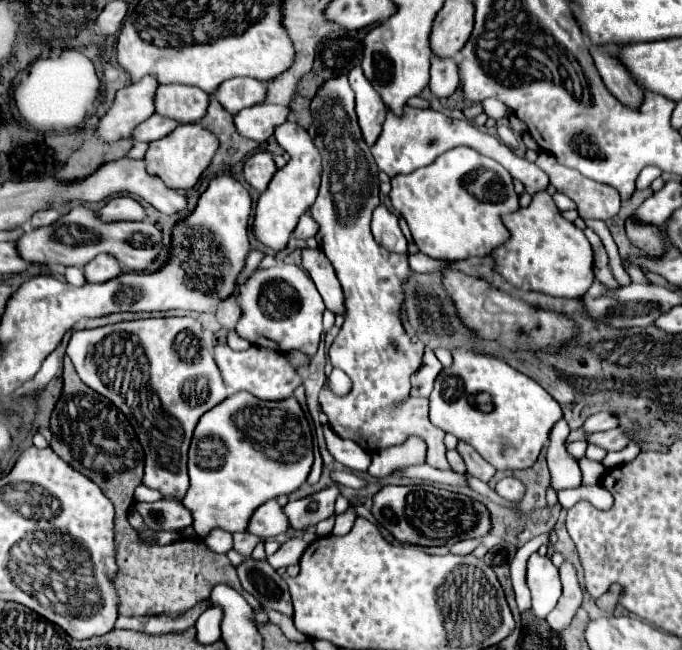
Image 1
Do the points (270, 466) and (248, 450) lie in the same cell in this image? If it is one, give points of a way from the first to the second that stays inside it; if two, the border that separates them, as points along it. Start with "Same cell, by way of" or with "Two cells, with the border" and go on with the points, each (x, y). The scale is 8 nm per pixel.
Same cell, by way of (260, 461)

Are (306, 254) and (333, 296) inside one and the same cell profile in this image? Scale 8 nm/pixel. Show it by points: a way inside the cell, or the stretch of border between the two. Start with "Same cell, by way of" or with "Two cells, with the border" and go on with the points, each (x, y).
Same cell, by way of (320, 275)

